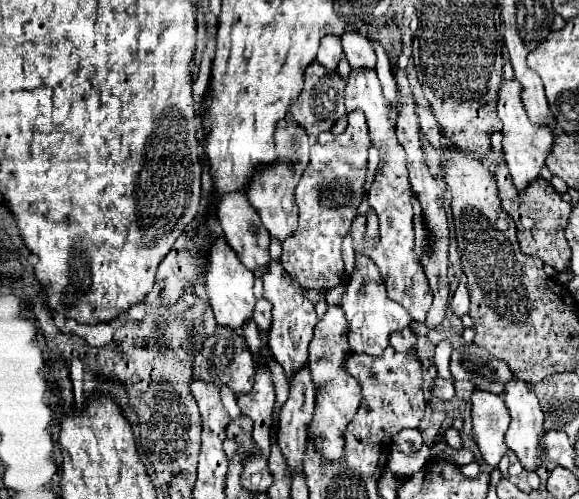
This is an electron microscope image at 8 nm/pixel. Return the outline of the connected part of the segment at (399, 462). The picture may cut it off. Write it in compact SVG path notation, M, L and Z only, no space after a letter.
M424 445L420 451L412 453L412 455L404 455L398 451L392 451L388 457L388 469L394 473L402 473L406 477L412 477L414 473L418 473L426 463L430 461L430 449Z

